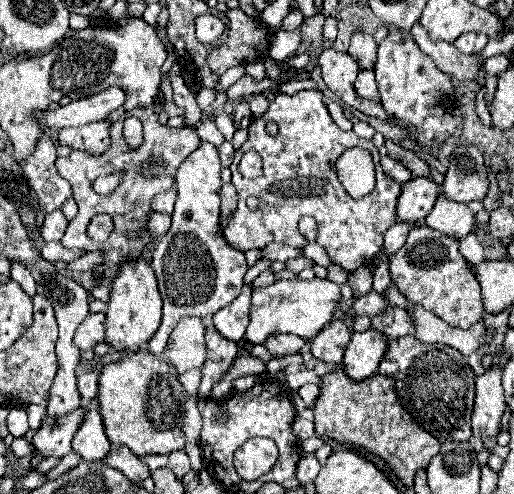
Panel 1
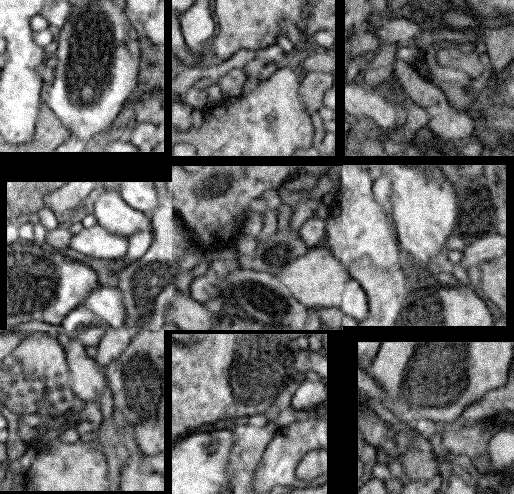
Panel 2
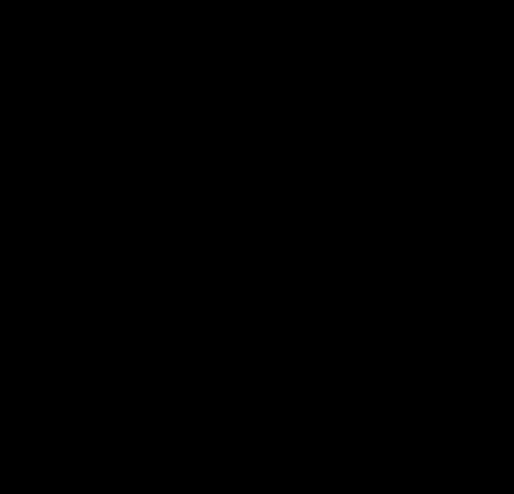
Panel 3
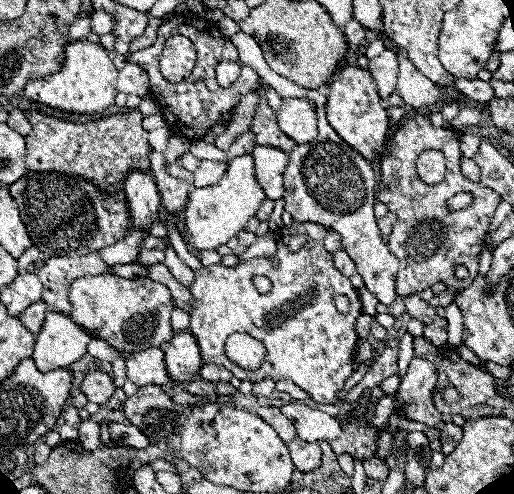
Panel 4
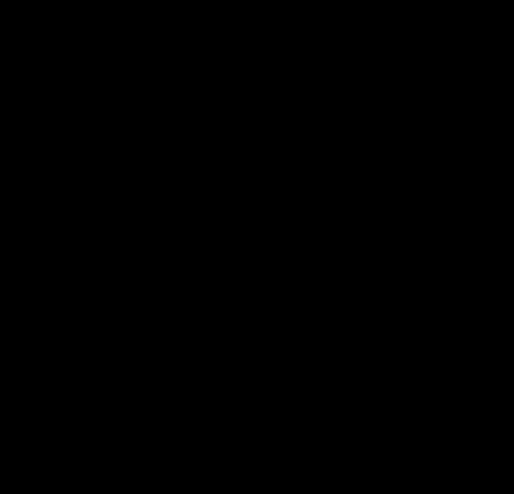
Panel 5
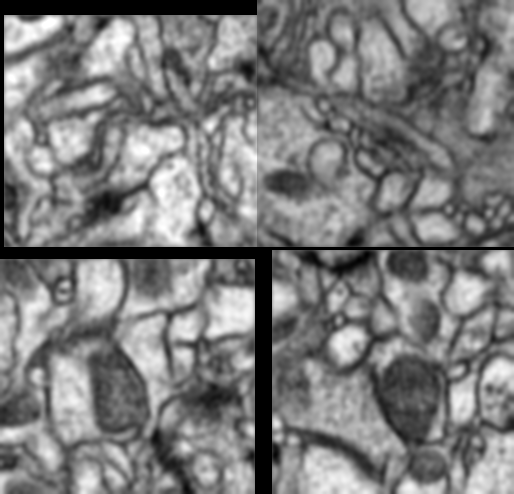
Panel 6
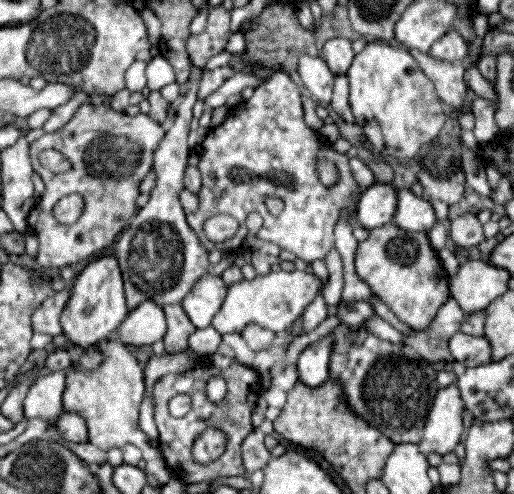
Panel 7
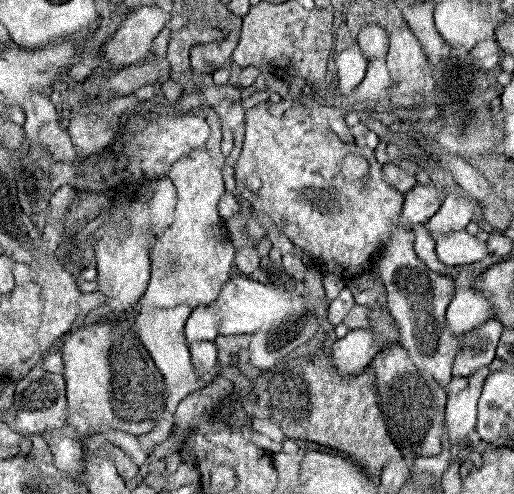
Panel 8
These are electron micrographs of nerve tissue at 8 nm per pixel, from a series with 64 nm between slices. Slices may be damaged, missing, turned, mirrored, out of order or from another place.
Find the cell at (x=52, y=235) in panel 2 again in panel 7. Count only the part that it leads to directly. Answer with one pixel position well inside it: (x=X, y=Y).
(x=466, y=231)

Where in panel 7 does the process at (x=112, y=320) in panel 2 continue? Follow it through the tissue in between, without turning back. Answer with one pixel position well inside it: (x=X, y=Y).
(x=476, y=286)

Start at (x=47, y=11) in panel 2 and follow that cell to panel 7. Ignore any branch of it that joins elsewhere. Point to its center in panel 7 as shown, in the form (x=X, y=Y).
(x=451, y=47)

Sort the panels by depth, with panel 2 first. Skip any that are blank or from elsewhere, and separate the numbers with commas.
2, 8, 6, 1, 4, 7

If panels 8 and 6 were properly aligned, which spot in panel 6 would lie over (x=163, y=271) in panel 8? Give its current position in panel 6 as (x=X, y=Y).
(x=140, y=278)

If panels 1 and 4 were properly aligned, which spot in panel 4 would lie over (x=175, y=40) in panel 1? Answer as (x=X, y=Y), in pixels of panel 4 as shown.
(x=470, y=366)

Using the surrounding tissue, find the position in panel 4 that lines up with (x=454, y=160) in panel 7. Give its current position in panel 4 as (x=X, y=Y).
(x=150, y=434)

